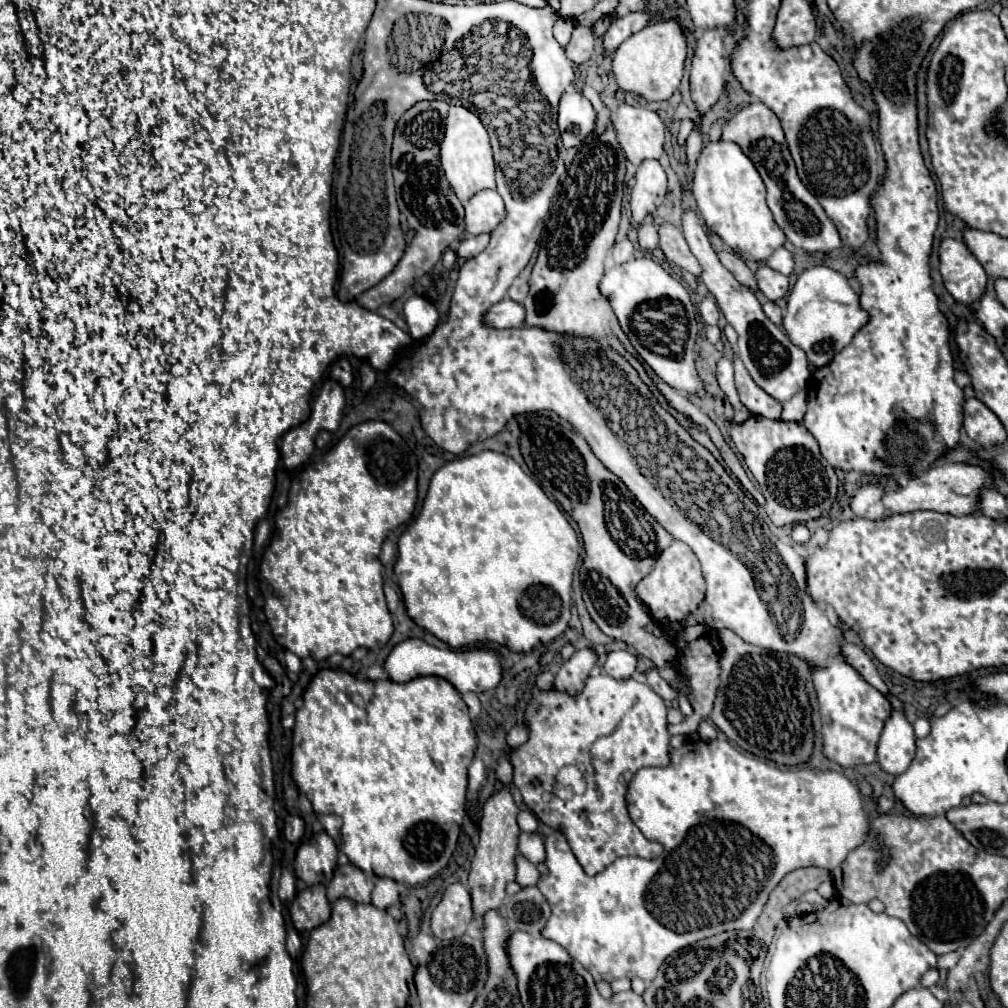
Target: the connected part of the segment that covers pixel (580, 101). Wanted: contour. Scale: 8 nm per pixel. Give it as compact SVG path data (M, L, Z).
M568 91L558 105L558 127L564 147L578 145L594 129L596 111L580 91Z

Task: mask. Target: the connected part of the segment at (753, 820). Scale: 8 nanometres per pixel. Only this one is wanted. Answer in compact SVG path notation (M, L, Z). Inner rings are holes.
M696 739L696 741L692 741L692 747L672 749L670 751L670 763L666 767L644 767L644 769L640 769L630 781L626 801L628 801L628 813L630 813L632 821L638 825L640 831L658 831L658 843L664 847L660 857L656 857L652 861L646 861L646 859L640 859L640 857L620 857L610 867L606 867L602 873L590 877L590 875L584 873L582 865L574 857L564 835L560 831L554 831L544 841L544 845L546 845L546 861L544 863L548 867L548 873L540 875L540 881L536 885L540 889L540 893L546 897L550 909L552 909L550 919L542 929L542 937L562 945L574 961L582 963L584 969L588 969L592 973L596 983L600 983L600 981L612 983L612 981L622 979L622 977L628 977L628 979L640 977L646 983L650 983L656 977L656 971L660 969L664 959L670 957L672 953L680 951L682 947L688 947L688 945L692 945L700 939L718 935L722 931L752 929L756 919L760 917L766 901L768 901L768 895L772 893L772 889L776 889L776 885L784 879L786 873L790 873L798 867L810 867L810 865L832 871L846 859L846 855L854 847L858 847L866 839L866 833L868 833L868 815L864 811L860 791L846 775L836 773L836 771L820 773L820 771L808 771L808 769L782 771L774 765L768 765L768 763L762 763L754 757L742 755L728 741L722 741L722 739L716 739L716 741Z

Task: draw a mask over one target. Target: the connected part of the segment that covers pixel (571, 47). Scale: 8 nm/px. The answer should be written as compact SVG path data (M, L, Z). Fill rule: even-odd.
M584 25L574 27L572 39L566 47L566 55L576 65L590 61L590 57L594 55L594 35L592 35L590 27L584 27Z

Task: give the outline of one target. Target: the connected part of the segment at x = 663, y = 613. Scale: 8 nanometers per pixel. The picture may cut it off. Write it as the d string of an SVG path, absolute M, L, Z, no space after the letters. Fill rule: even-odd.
M672 541L672 545L656 557L652 571L636 585L638 599L648 605L650 615L664 627L684 623L688 615L702 603L704 593L706 583L700 571L700 561L696 559L694 551L682 541Z

